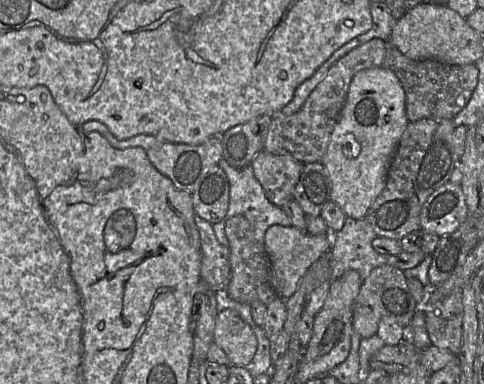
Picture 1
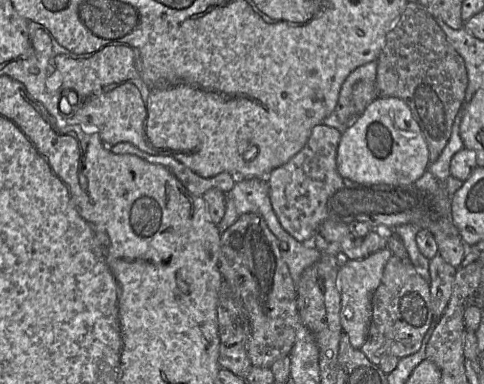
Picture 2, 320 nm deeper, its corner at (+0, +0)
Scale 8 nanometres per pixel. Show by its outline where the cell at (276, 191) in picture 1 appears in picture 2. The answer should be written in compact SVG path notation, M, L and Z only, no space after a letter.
M324 124L313 128L305 146L286 164L274 169L267 178L270 201L273 210L286 232L299 242L313 238L319 225L327 220L350 224L361 222L370 227L386 226L394 228L404 224L417 225L420 230L428 230L434 238L460 237L451 214L450 196L442 185L436 192L420 190L414 183L405 186L387 184L365 185L343 178L337 171L337 149L342 132Z

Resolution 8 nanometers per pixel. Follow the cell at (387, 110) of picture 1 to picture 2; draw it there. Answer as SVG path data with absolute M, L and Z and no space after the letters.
M376 98L340 139L336 166L338 173L359 184L413 184L428 170L429 150L408 105L400 98Z

